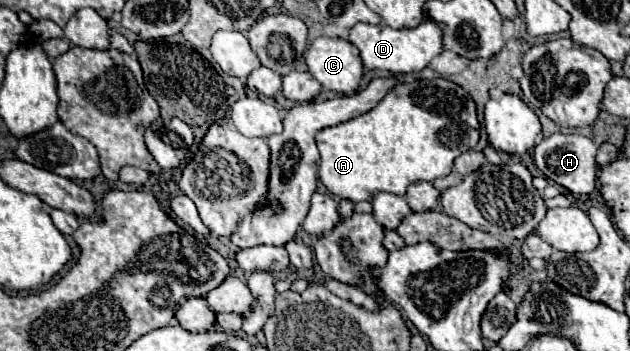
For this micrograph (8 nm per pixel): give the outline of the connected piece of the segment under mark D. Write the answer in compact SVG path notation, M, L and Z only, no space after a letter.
M424 20L420 26L412 30L394 30L386 24L370 26L370 24L358 24L350 30L348 36L350 42L354 42L360 50L362 62L370 70L386 70L392 74L404 74L404 72L420 72L430 64L430 60L444 52L442 42L442 30L434 20Z

